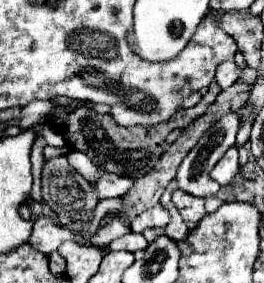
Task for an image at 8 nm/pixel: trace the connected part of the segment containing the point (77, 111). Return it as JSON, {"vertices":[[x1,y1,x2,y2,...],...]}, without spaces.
{"vertices":[[213,80,213,84,207,88,205,96,201,98,201,102,195,108,189,110,179,110,169,122,157,124,157,126,133,126,133,128,123,128,119,126,111,114,97,114,95,110,87,108,87,106,79,106,79,108,63,108,63,106,55,106,47,118,45,124,49,124,55,132,61,132,67,146,73,150,79,150,83,154,87,154,95,164,99,164,103,170,107,172,115,172,119,176,129,176,129,178,139,178,147,172,153,170,157,158,163,154,163,142,167,138,167,134,175,128,183,128,189,122,193,122,195,118,199,118,201,114,207,112,207,108,215,102,217,94,221,92,219,84]]}

